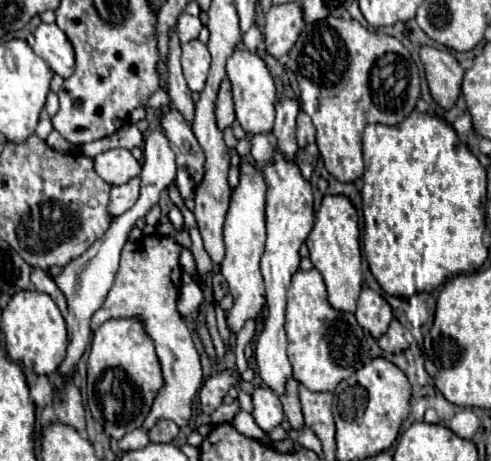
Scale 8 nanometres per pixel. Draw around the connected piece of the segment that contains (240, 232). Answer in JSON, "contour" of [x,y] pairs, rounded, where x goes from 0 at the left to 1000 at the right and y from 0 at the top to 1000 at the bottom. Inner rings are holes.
{"contour":[[[491,349],[487,371],[491,371],[487,401],[470,419],[470,445],[466,445],[466,458],[458,466],[458,497],[454,497],[458,562],[450,570],[450,592],[462,605],[466,631],[479,649],[479,657],[462,683],[462,701],[479,722],[491,718],[491,709],[499,705],[503,692],[519,692],[523,679],[540,662],[540,618],[536,618],[527,566],[532,566],[532,553],[540,540],[540,414],[544,414],[544,397],[540,397],[532,367],[523,367],[511,354]]]}

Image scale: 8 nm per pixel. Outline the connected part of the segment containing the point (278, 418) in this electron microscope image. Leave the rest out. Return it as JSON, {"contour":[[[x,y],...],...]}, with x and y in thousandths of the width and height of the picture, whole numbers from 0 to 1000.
{"contour":[[[548,839],[519,844],[519,852],[515,852],[515,883],[519,883],[515,887],[515,909],[540,939],[552,939],[580,909],[572,866]]]}

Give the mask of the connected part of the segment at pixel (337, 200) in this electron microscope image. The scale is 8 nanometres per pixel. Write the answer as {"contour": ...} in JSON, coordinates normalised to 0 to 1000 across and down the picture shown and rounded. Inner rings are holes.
{"contour":[[[662,423],[654,453],[642,466],[642,492],[625,514],[625,536],[637,575],[654,588],[674,666],[690,675],[723,675],[727,644],[739,618],[735,540],[731,540],[731,471],[719,440],[703,423]]]}

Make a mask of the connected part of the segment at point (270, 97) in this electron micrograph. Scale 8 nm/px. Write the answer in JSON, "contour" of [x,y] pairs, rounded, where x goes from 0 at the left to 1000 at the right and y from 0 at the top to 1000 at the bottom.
{"contour":[[[483,102],[475,119],[462,132],[462,167],[470,171],[475,184],[475,215],[479,215],[479,245],[483,262],[495,275],[503,293],[523,293],[523,289],[552,289],[556,280],[556,258],[560,258],[560,180],[536,137],[532,124],[519,115],[503,111],[499,102]]]}

